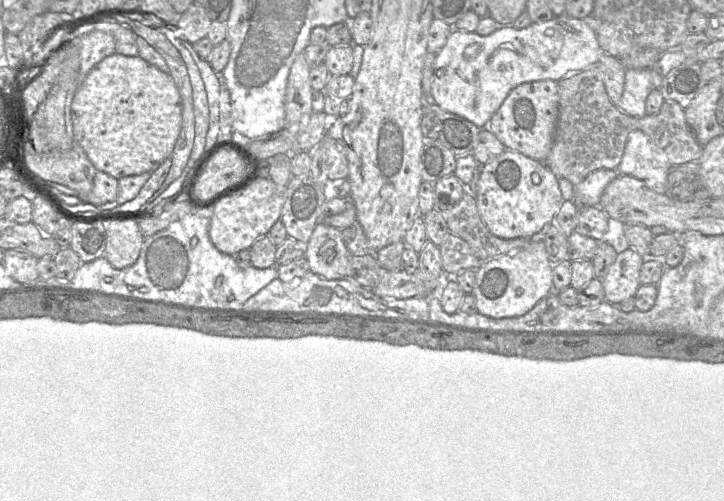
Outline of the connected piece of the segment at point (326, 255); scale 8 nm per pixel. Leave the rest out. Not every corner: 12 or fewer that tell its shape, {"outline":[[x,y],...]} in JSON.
{"outline":[[316,225],[305,257],[328,280],[351,273],[342,231]]}

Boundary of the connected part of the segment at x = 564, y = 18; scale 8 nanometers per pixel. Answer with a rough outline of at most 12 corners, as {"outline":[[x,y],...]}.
{"outline":[[566,14],[487,36],[453,28],[436,55],[441,109],[484,129],[515,87],[596,68]]}

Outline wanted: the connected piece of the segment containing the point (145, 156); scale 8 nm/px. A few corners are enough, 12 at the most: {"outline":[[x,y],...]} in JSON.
{"outline":[[113,54],[78,87],[74,140],[115,179],[155,171],[182,123],[173,78]]}

